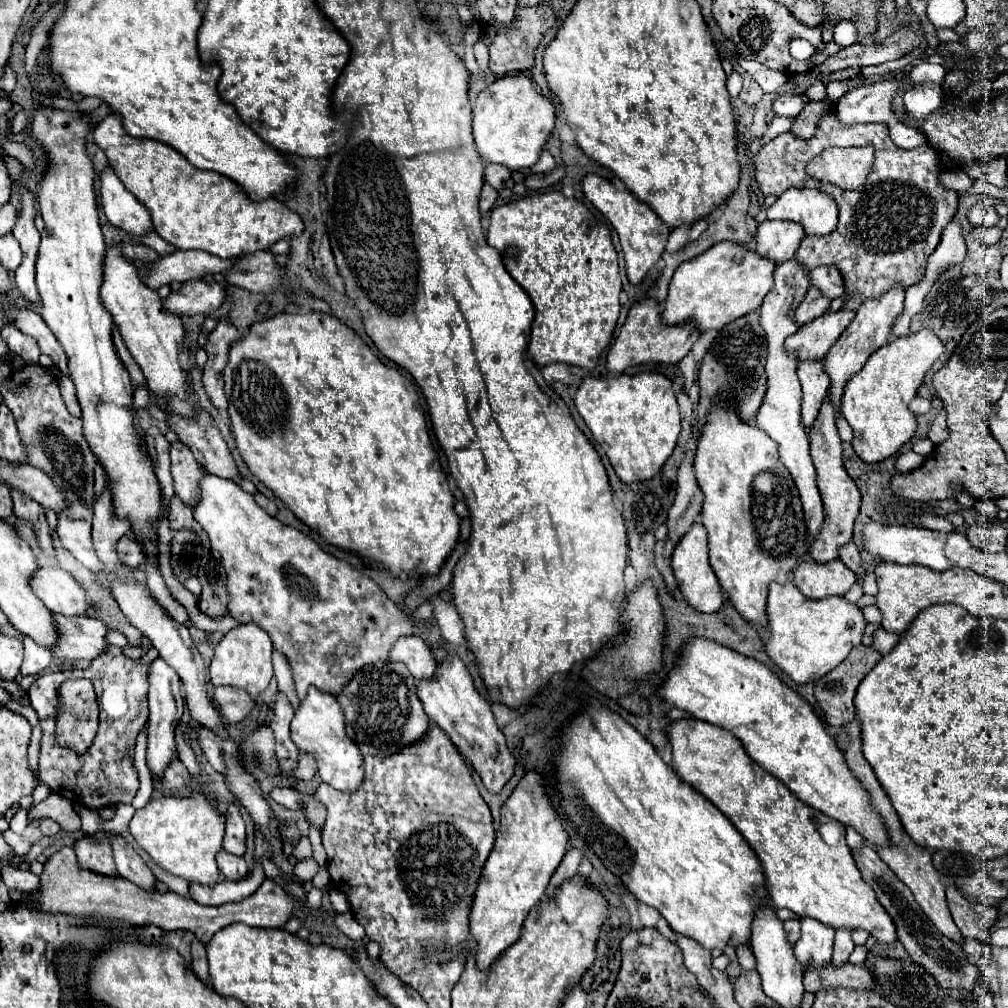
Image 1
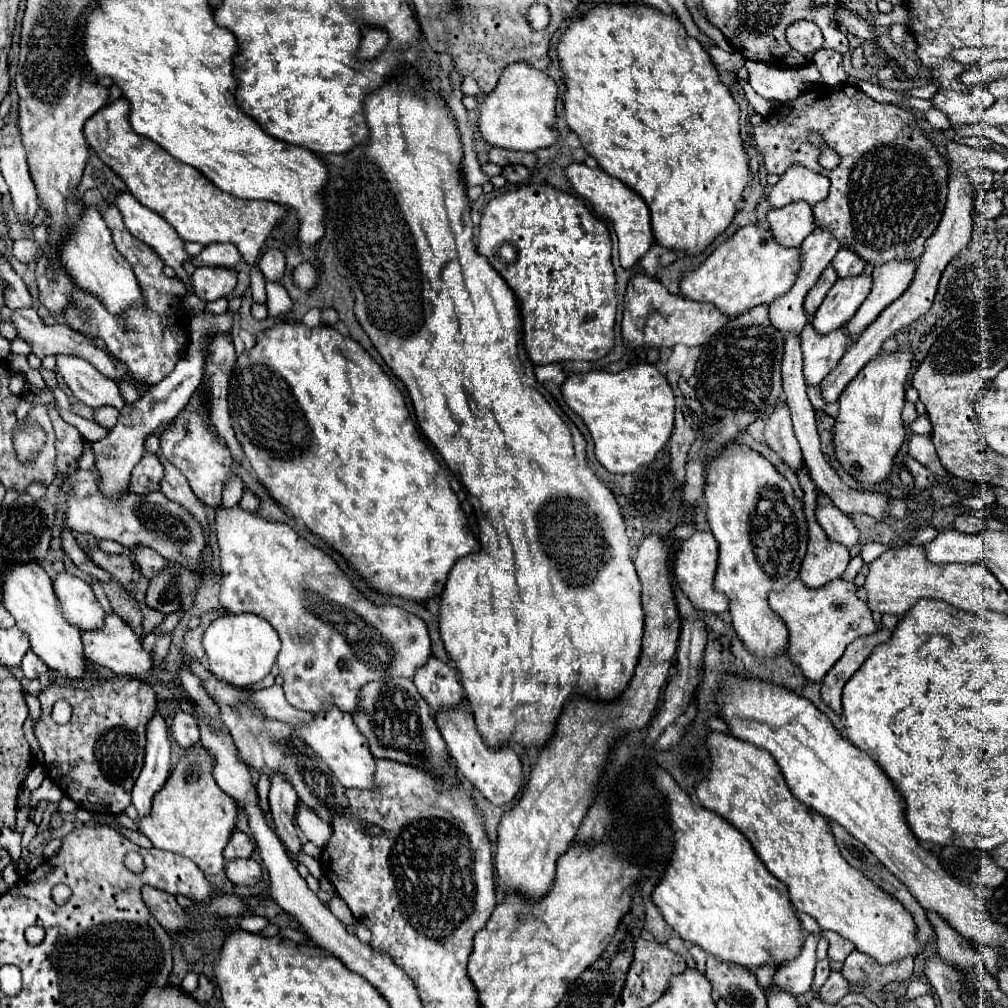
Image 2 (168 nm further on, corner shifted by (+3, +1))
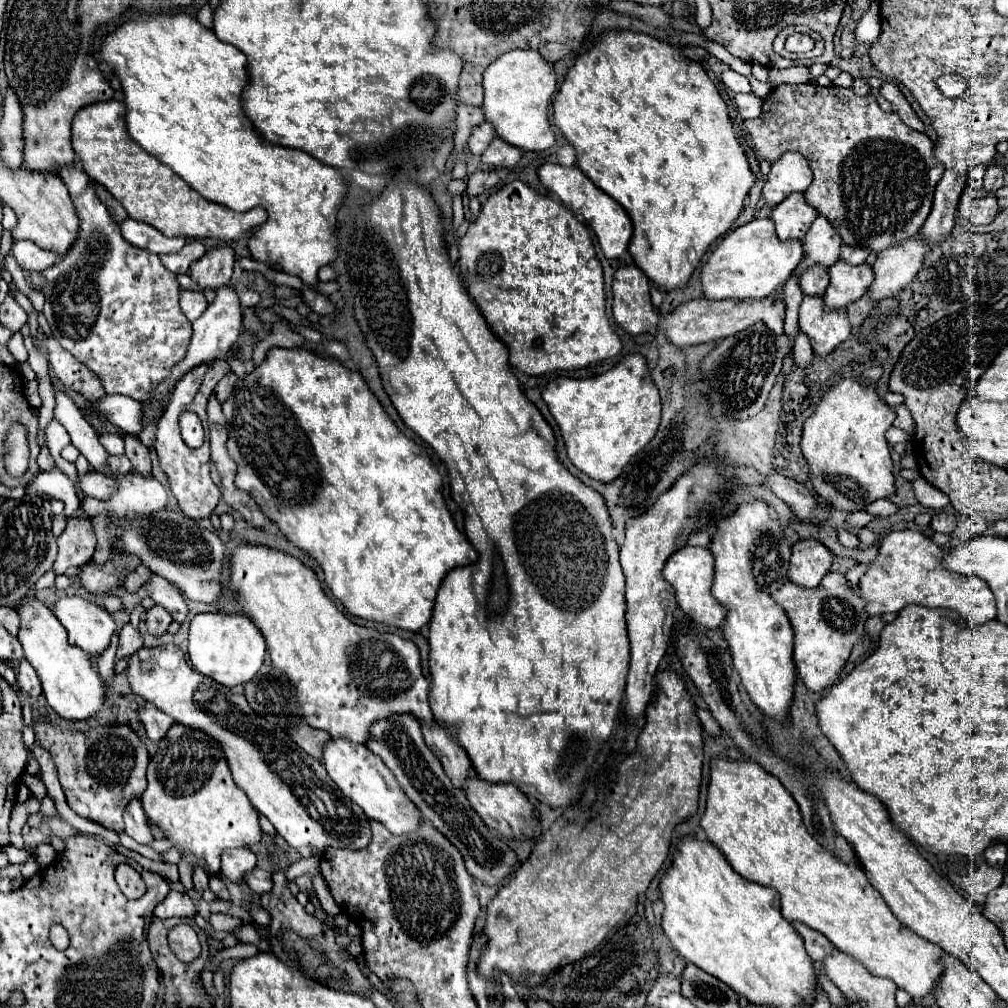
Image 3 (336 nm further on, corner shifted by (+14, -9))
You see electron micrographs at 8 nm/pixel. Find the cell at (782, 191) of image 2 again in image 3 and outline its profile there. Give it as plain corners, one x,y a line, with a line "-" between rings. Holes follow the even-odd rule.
784,153
780,161
772,165
762,195
768,205
776,207
790,193
806,193
810,185
812,173
808,161
800,153

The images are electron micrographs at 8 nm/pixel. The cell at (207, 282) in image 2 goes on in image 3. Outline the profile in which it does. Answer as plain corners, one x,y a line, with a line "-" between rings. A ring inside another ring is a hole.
212,247
206,257
198,259
190,267
192,281
200,287
200,291
212,289
218,291
220,287
228,285
234,269
234,251
230,247

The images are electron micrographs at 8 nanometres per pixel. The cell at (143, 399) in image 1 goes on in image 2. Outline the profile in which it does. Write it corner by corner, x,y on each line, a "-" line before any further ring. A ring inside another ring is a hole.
101,407
95,411
97,423
103,425
105,429
111,429
117,423
117,415
119,415
119,411
115,407

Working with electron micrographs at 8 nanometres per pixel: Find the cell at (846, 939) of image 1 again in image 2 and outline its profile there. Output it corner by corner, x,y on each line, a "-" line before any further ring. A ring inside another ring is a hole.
823,959
823,961
817,963
817,967
815,967
815,979
813,979
813,985
811,985
811,993
817,993
821,989
821,985
827,981
827,977
831,973
829,963
831,963
829,959

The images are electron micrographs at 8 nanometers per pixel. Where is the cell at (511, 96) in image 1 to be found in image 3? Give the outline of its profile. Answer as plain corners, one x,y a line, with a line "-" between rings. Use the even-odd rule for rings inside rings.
510,51
498,57
490,67
484,71
484,119
494,127
496,135
506,141
512,147
518,147
522,151
546,151
554,145
554,133
550,131
548,123
548,103
552,93
556,91
556,73
550,63
542,61
540,53
534,51

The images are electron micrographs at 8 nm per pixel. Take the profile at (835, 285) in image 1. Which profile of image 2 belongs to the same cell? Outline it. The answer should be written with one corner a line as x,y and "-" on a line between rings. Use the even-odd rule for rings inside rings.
841,247
831,265
835,267
835,271
837,271
839,277
849,277
849,275
863,273
863,269
865,269
867,263
861,263
861,259
857,259
857,255
853,255
853,251

